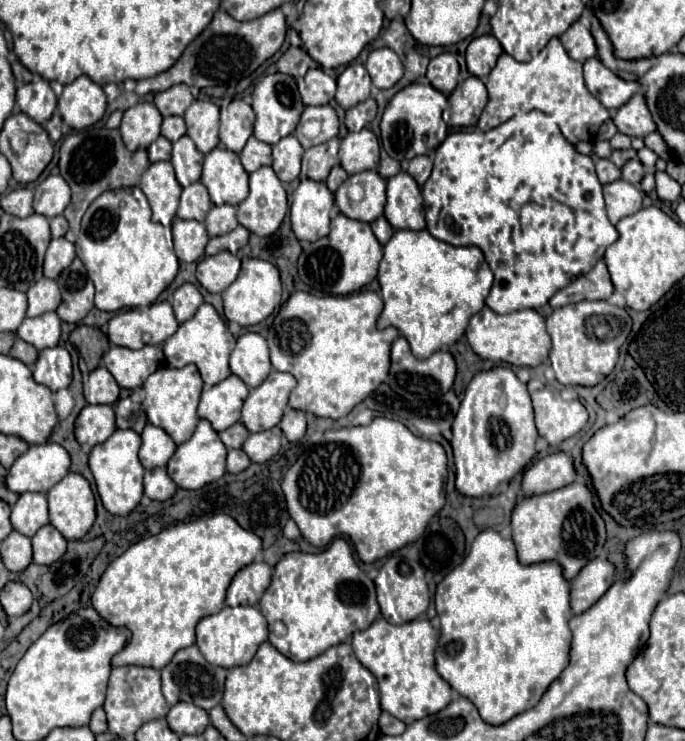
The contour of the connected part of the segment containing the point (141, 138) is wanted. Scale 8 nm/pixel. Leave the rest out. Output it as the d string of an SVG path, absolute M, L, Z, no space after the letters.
M138 103L126 109L120 125L124 145L130 151L148 149L148 145L158 139L160 125L162 125L162 115L154 103Z

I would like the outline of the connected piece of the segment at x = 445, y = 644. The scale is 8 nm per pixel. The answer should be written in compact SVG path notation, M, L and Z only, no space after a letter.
M486 529L482 533L478 533L478 537L474 539L470 553L466 555L466 559L454 569L450 571L442 583L438 583L436 587L436 611L440 617L440 641L436 647L436 669L438 673L450 683L452 689L456 689L460 695L472 699L472 703L478 707L480 717L486 723L506 723L508 719L512 719L518 713L524 713L526 709L534 707L540 701L540 695L548 689L548 685L566 669L568 665L568 653L570 653L570 641L572 641L572 633L568 629L568 621L572 617L572 609L570 609L570 583L564 579L562 575L562 567L556 561L542 561L542 563L534 563L534 565L522 565L516 557L516 547L512 539L504 539L500 537L498 531L494 529Z

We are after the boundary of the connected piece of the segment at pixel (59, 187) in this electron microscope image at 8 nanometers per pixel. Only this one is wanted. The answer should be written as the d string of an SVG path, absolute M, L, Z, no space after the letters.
M48 175L34 189L34 211L52 219L70 203L70 187L60 175Z

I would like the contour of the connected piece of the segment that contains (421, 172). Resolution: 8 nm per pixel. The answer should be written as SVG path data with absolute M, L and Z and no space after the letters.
M420 155L420 157L416 157L416 159L410 161L408 173L416 179L418 185L426 183L426 179L430 177L430 171L432 171L432 161L426 155Z

